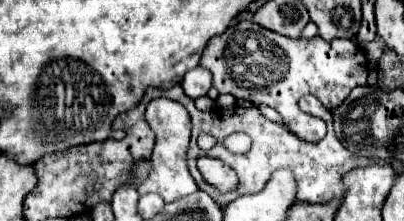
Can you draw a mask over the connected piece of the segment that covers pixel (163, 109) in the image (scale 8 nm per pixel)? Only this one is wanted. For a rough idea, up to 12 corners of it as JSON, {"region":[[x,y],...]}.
{"region":[[169,98],[149,102],[156,134],[141,196],[165,202],[193,194],[187,168],[189,112]]}

